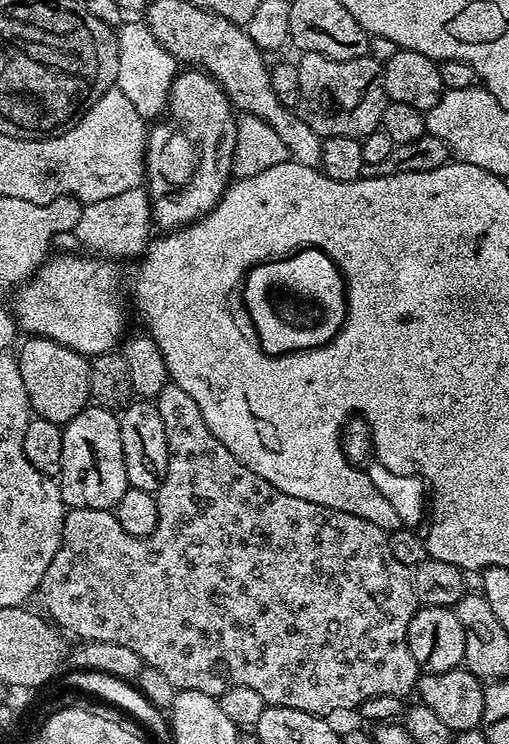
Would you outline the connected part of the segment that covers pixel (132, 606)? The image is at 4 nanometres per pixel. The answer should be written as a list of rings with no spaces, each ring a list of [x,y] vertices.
[[[168,383],[157,394],[154,403],[158,414],[162,414],[162,426],[166,426],[168,443],[168,473],[159,492],[155,493],[158,526],[152,536],[131,536],[122,530],[122,526],[118,526],[115,515],[107,508],[65,511],[58,554],[54,554],[50,566],[46,566],[46,574],[42,574],[38,589],[38,600],[44,603],[43,611],[50,617],[51,623],[65,633],[73,632],[80,636],[81,641],[118,642],[118,646],[127,646],[144,660],[145,665],[156,667],[166,674],[177,690],[202,690],[202,694],[218,698],[230,690],[230,686],[250,686],[250,690],[262,694],[265,705],[293,708],[325,718],[332,718],[335,712],[344,712],[347,708],[359,709],[366,698],[374,698],[378,694],[407,697],[407,692],[417,687],[422,672],[414,662],[414,654],[410,654],[408,645],[410,618],[414,618],[418,605],[412,569],[394,558],[390,551],[389,533],[374,526],[374,522],[366,522],[366,518],[358,518],[358,514],[306,502],[306,498],[294,498],[290,494],[282,494],[278,486],[270,486],[266,478],[254,474],[252,468],[238,462],[238,458],[234,458],[234,454],[230,454],[230,450],[226,450],[226,446],[222,446],[214,434],[210,434],[210,426],[206,426],[206,418],[202,418],[198,402],[194,402],[194,398],[190,398],[182,386]]]

